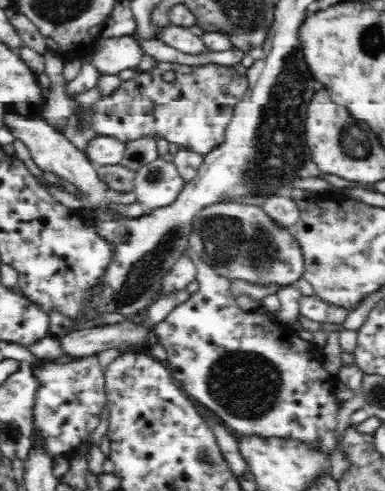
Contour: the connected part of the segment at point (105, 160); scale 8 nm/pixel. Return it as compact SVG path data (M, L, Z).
M98 134L88 141L86 154L95 166L115 165L125 157L127 143L113 136Z

